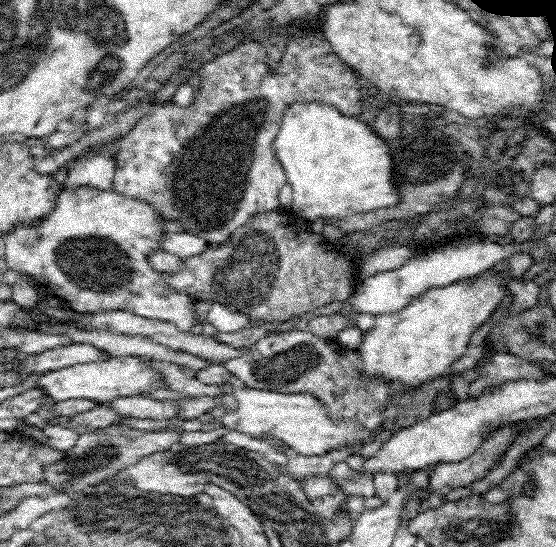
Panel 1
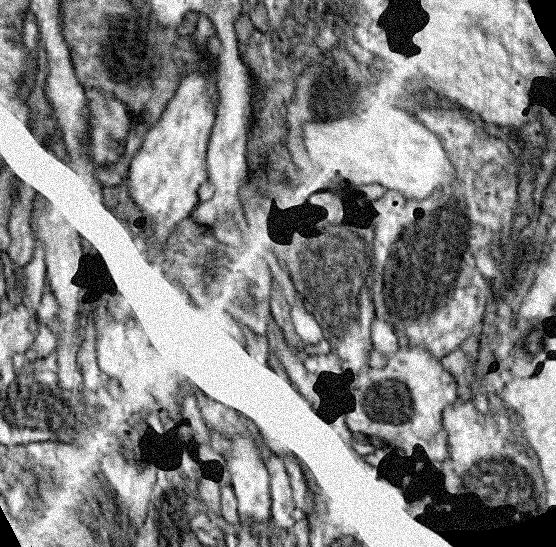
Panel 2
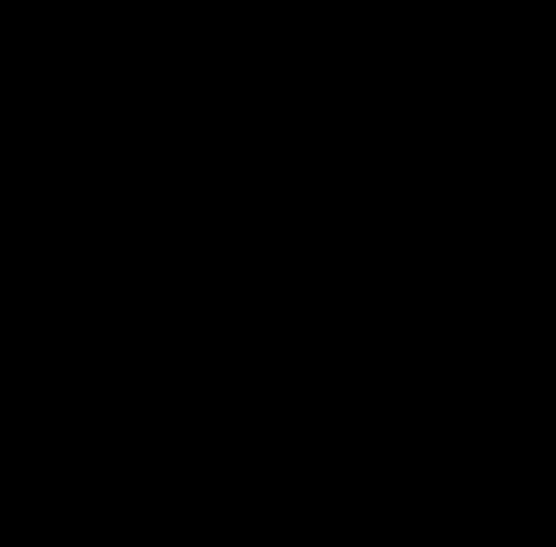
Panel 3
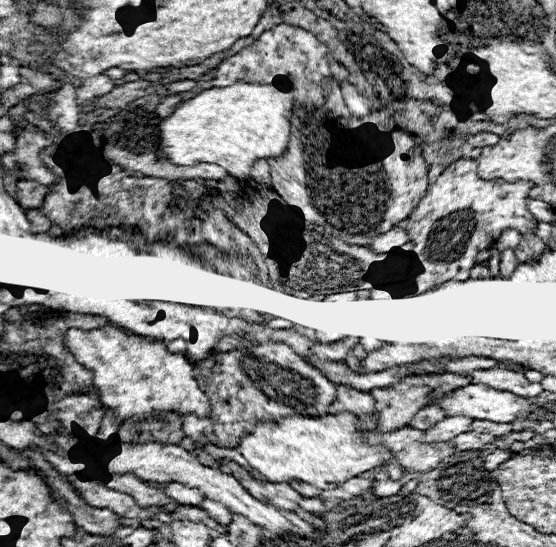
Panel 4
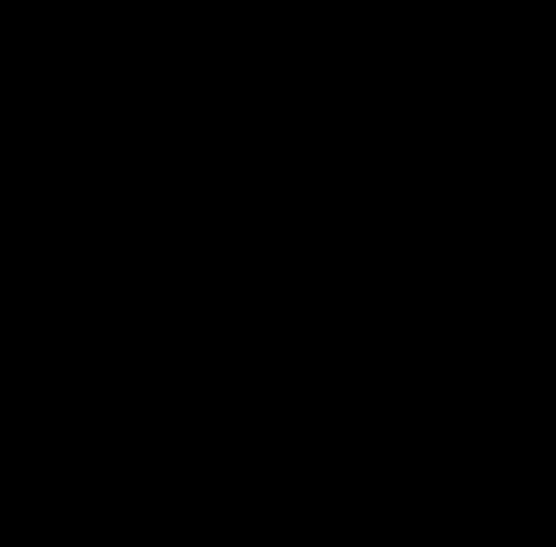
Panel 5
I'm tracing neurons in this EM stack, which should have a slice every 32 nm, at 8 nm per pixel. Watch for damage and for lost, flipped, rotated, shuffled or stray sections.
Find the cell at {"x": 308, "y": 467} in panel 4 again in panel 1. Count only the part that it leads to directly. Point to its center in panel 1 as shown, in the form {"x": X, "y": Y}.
{"x": 302, "y": 423}

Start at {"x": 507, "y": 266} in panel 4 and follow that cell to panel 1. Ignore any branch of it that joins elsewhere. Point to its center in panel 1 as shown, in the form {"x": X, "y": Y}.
{"x": 23, "y": 296}

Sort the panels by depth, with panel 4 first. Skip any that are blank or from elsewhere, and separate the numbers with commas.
4, 2, 1

